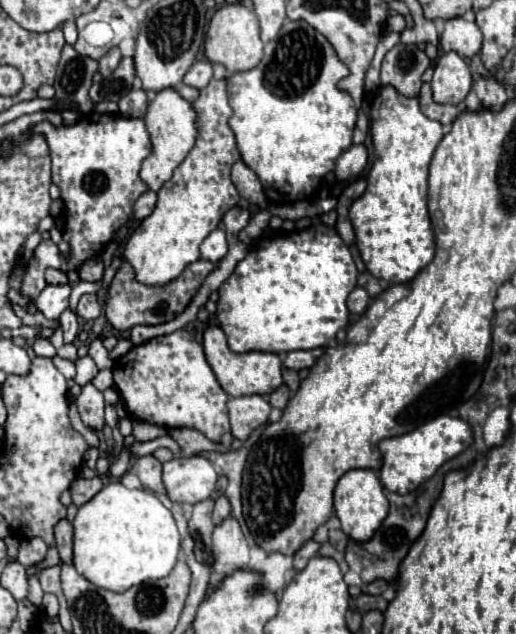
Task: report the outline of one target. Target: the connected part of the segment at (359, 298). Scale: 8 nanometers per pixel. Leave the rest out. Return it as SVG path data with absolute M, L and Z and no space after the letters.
M356 287L350 297L348 297L348 309L350 313L356 313L356 315L362 315L364 309L368 307L368 293L362 289L362 287Z

